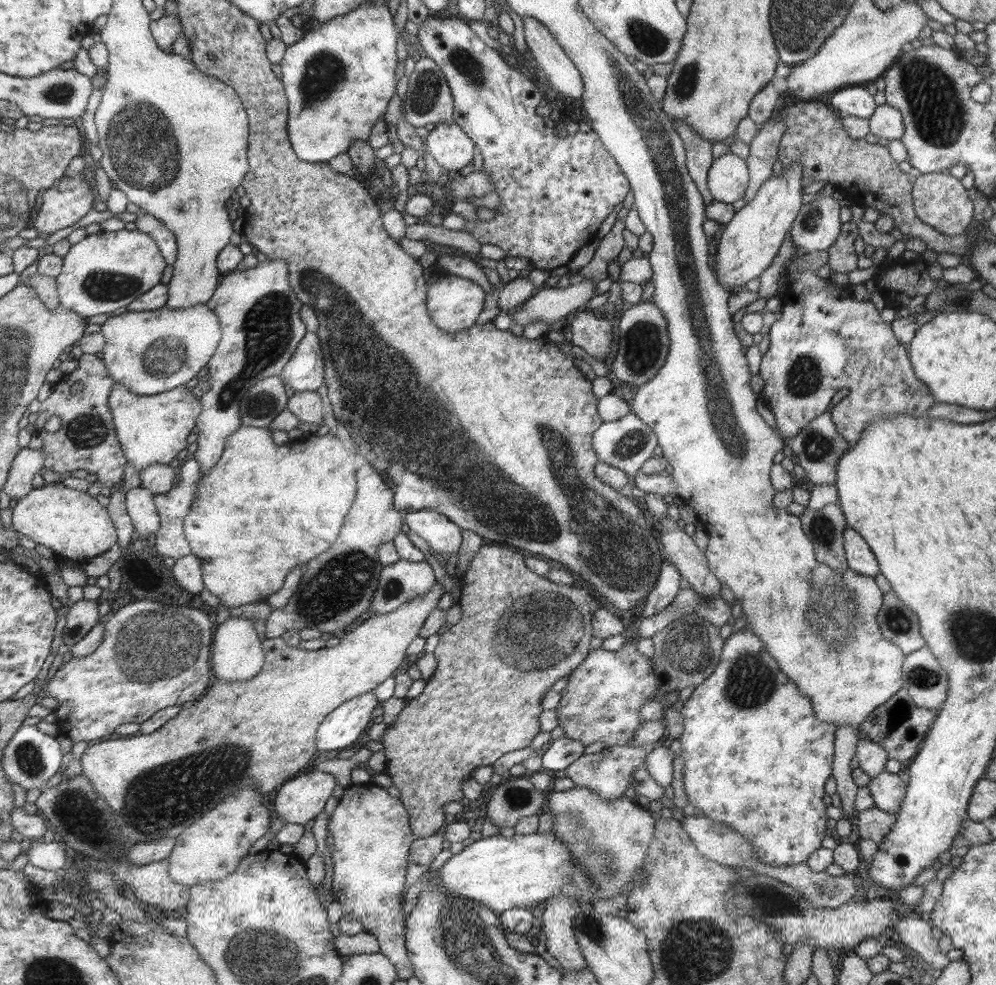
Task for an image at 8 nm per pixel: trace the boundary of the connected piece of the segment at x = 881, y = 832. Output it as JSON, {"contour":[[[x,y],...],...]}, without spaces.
{"contour":[[[878,807],[860,811],[857,814],[858,832],[862,839],[868,839],[878,844],[885,841],[885,836],[891,831],[897,821],[897,815],[888,814]]]}

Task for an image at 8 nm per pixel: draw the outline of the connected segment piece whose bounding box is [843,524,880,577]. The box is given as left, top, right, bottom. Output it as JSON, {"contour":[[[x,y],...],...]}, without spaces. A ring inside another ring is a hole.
{"contour":[[[847,524],[844,530],[843,543],[849,570],[867,577],[875,577],[879,574],[880,567],[873,549],[861,534],[858,534],[858,531],[852,530],[850,524]]]}

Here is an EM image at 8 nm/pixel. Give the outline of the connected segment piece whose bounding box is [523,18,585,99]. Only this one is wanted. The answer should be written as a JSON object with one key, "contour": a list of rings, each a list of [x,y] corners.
{"contour":[[[523,18],[524,37],[539,68],[546,74],[554,93],[571,99],[581,99],[585,90],[581,72],[562,50],[562,46],[536,18]]]}

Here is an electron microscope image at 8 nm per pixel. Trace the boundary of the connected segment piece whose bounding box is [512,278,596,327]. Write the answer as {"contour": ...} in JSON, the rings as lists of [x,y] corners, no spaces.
{"contour":[[[577,278],[566,288],[545,285],[523,304],[520,311],[512,312],[513,322],[524,327],[538,321],[556,327],[560,318],[565,318],[582,306],[589,306],[595,297],[594,291],[596,283],[592,279]]]}

